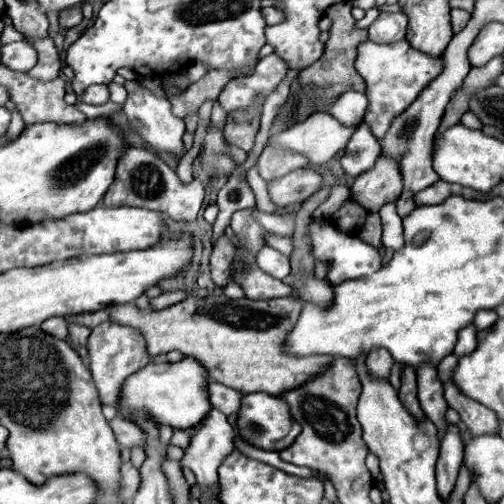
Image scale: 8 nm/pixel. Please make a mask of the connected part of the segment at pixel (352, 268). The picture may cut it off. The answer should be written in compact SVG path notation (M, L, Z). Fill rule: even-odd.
M312 221L310 227L308 227L308 237L310 237L310 247L312 247L312 257L314 257L314 261L322 261L322 263L328 265L326 279L332 285L338 285L338 283L348 281L348 279L366 277L366 275L372 275L372 273L376 273L380 269L382 257L380 257L380 253L378 253L376 247L364 243L358 235L342 233L332 223L320 225L320 223Z

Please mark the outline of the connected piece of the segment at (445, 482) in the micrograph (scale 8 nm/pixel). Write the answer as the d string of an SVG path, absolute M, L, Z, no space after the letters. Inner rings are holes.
M450 425L442 443L440 443L440 457L436 463L436 483L438 483L438 493L442 495L442 501L450 499L450 493L456 485L458 471L462 465L462 441L458 435L458 427Z

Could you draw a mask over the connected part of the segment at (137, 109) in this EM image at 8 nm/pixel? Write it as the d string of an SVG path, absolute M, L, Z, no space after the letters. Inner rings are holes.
M126 81L126 89L128 89L128 99L124 103L124 115L130 123L130 127L134 129L134 133L148 143L154 151L158 153L168 153L172 155L176 161L180 161L180 157L186 153L182 135L184 135L184 121L176 119L170 111L170 101L164 97L154 97L146 87L142 87L138 81Z

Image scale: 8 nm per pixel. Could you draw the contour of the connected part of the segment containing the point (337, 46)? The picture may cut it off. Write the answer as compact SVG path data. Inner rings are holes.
M342 1L336 3L332 7L328 7L326 17L330 17L332 27L330 27L330 37L326 41L326 49L324 55L320 57L320 61L312 63L310 67L306 67L304 71L300 71L300 83L304 87L304 91L310 97L320 97L320 99L334 99L340 93L348 91L354 87L354 91L364 91L364 79L356 73L354 69L354 59L356 59L356 45L364 39L368 39L366 29L354 29L354 17L350 15L352 3L350 1Z

